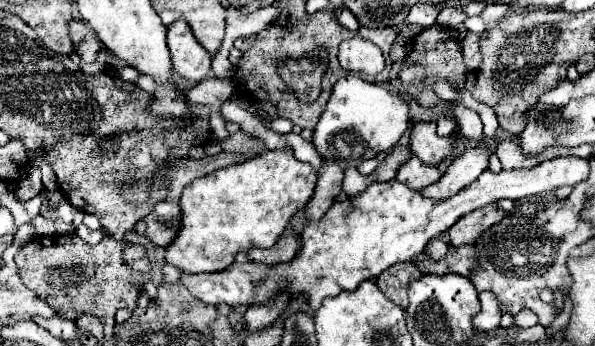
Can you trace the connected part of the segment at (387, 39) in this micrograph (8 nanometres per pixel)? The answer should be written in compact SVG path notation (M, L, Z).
M390 27L390 29L380 29L380 31L374 31L374 29L360 29L360 35L366 37L366 39L372 39L372 41L382 49L386 61L392 61L390 55L388 55L388 51L390 51L390 47L392 47L396 35L398 35L396 29L392 29L392 27Z

